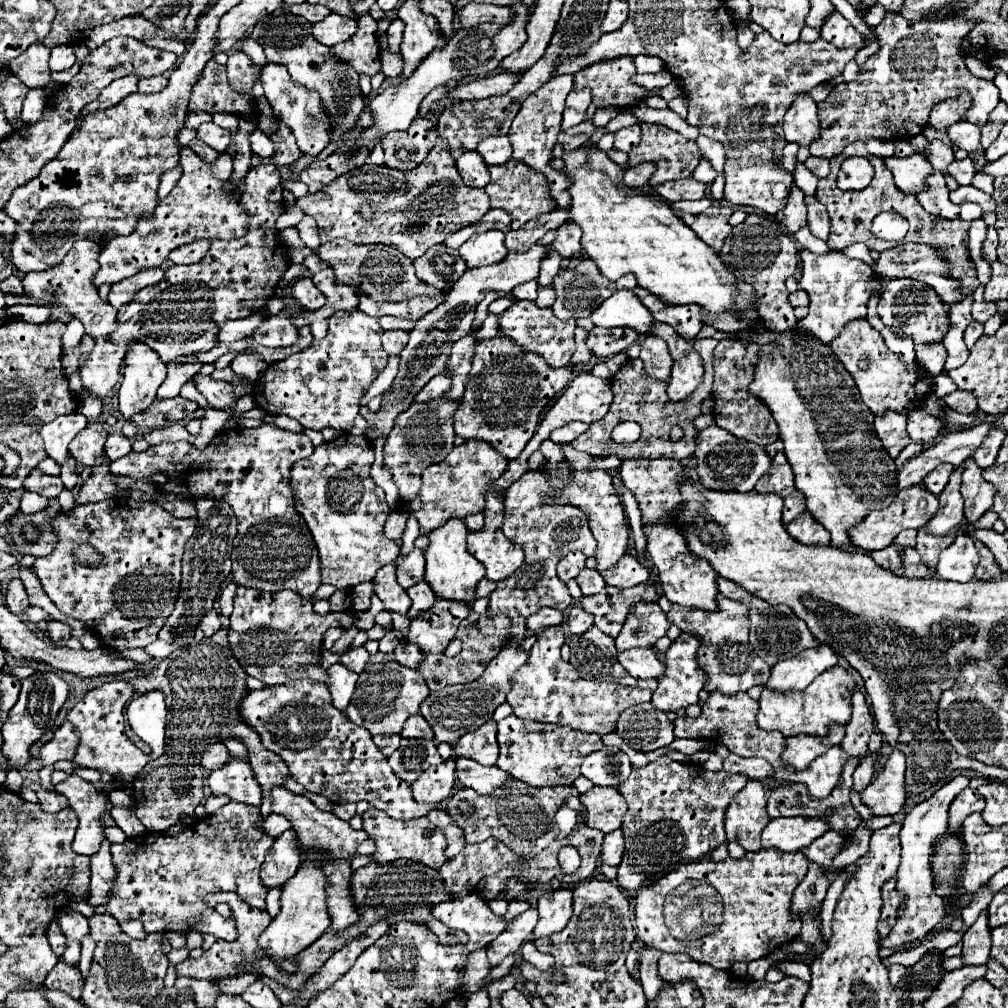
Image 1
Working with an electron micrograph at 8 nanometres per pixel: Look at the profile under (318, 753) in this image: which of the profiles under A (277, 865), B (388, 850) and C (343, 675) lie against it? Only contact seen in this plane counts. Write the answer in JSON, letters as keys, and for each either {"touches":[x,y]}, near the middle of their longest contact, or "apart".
{"A":"apart","B":{"touches":[398,819]},"C":{"touches":[332,701]}}

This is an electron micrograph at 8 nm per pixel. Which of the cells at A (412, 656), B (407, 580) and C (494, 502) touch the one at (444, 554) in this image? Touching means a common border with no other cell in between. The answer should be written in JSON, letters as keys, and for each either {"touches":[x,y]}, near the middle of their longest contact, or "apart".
{"A":"apart","B":{"touches":[425,564]},"C":{"touches":[473,556]}}

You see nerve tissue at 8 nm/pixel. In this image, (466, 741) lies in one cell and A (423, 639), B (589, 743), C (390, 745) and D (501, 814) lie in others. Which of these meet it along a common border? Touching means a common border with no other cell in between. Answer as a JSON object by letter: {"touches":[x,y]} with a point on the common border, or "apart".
{"A":"apart","B":{"touches":[497,743]},"C":"apart","D":"apart"}

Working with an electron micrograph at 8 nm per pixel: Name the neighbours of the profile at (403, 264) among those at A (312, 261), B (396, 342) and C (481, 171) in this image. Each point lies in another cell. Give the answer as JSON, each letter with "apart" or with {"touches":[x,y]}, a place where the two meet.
{"A":{"touches":[323,260]},"B":"apart","C":"apart"}

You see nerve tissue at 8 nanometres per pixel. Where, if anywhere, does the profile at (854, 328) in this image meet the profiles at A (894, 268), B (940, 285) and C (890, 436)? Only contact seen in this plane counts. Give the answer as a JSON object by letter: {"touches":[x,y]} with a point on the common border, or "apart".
{"A":"apart","B":"apart","C":{"touches":[891,412]}}

